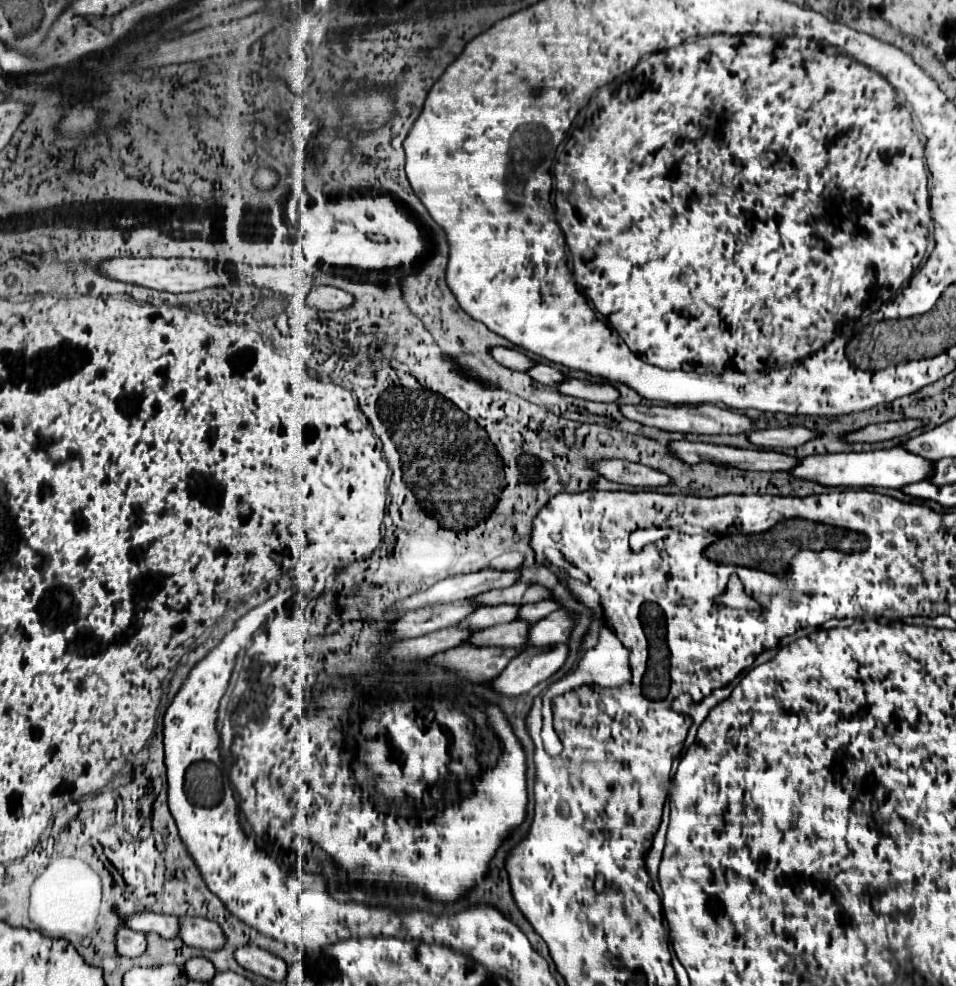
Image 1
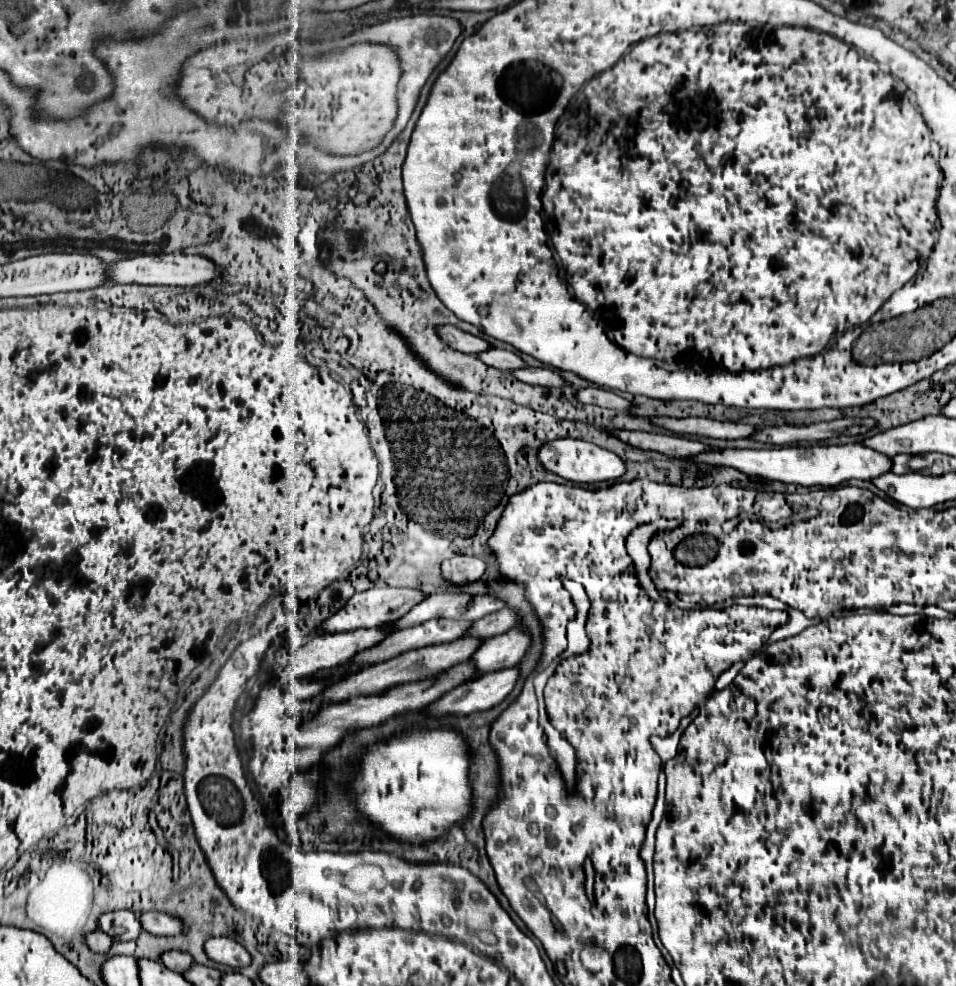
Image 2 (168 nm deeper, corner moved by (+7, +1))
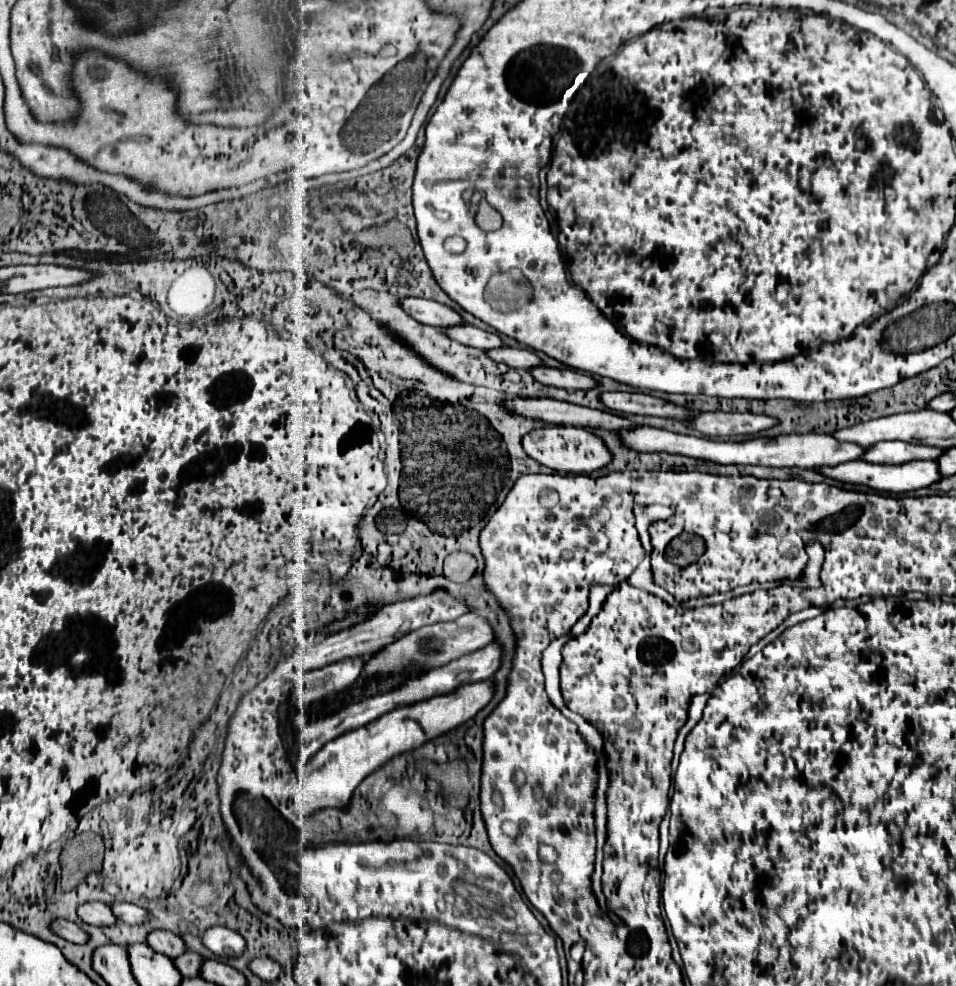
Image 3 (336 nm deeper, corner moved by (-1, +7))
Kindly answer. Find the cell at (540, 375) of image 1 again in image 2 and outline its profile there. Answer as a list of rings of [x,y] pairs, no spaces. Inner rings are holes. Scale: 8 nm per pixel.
[[[494,346],[484,350],[484,352],[478,352],[476,356],[484,364],[490,364],[490,366],[496,366],[496,368],[502,368],[502,370],[516,370],[516,368],[524,368],[526,366],[518,354],[502,350],[502,348],[494,348]]]

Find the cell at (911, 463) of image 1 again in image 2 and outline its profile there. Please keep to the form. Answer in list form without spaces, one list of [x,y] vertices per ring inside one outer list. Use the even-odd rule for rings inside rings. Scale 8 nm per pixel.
[[[844,444],[844,446],[784,446],[772,450],[706,450],[698,456],[690,458],[698,464],[710,466],[730,466],[748,476],[760,476],[768,480],[778,480],[786,484],[800,484],[800,486],[838,486],[846,480],[872,480],[884,472],[890,472],[890,458],[866,448],[862,444]]]

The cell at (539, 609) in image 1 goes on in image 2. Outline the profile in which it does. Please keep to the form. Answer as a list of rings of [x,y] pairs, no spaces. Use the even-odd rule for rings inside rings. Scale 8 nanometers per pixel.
[[[502,608],[500,612],[494,612],[478,622],[474,622],[468,630],[466,636],[478,638],[478,640],[488,640],[492,636],[504,634],[510,628],[514,628],[514,620],[518,620],[518,616],[514,616],[514,612],[510,612],[510,608]]]

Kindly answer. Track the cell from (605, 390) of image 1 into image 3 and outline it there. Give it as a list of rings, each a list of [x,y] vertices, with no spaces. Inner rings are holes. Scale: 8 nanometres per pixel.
[[[496,348],[496,350],[490,350],[486,352],[492,360],[496,362],[502,362],[502,364],[508,364],[508,366],[514,366],[514,368],[524,368],[524,370],[530,370],[530,368],[536,368],[536,366],[542,366],[544,362],[530,350],[516,350],[516,348]]]

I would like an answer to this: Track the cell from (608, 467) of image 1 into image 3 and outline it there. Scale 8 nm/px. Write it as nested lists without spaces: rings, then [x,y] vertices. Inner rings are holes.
[[[552,426],[552,428],[532,430],[522,440],[522,446],[530,458],[534,458],[536,462],[540,462],[556,472],[590,474],[590,472],[596,472],[610,464],[610,450],[602,442],[602,438],[598,438],[596,434],[592,434],[584,428],[576,428],[576,426]]]

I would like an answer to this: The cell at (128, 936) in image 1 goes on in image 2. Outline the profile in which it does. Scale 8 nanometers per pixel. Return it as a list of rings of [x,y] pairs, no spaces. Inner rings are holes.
[[[92,932],[92,934],[86,934],[86,946],[92,950],[92,952],[98,952],[98,954],[106,954],[110,950],[114,940],[110,940],[104,932]]]

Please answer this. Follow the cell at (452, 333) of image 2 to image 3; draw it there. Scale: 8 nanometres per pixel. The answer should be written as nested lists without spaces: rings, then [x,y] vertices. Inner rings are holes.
[[[404,298],[402,308],[414,316],[418,322],[434,326],[434,328],[452,328],[452,326],[464,326],[464,320],[458,312],[452,308],[424,298]]]

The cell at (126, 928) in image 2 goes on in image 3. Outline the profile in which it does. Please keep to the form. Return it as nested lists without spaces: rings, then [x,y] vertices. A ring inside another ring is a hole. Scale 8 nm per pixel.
[[[102,902],[82,904],[78,908],[78,916],[86,924],[94,924],[94,926],[116,926],[118,924],[118,918],[114,918],[114,912],[110,910],[110,906]]]

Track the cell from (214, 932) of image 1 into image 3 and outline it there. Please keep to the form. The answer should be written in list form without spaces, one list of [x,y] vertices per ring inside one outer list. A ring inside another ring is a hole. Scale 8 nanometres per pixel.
[[[116,902],[112,904],[114,914],[118,916],[118,920],[126,922],[126,924],[142,924],[148,922],[150,912],[146,908],[140,908],[136,904],[128,904],[128,902]]]

